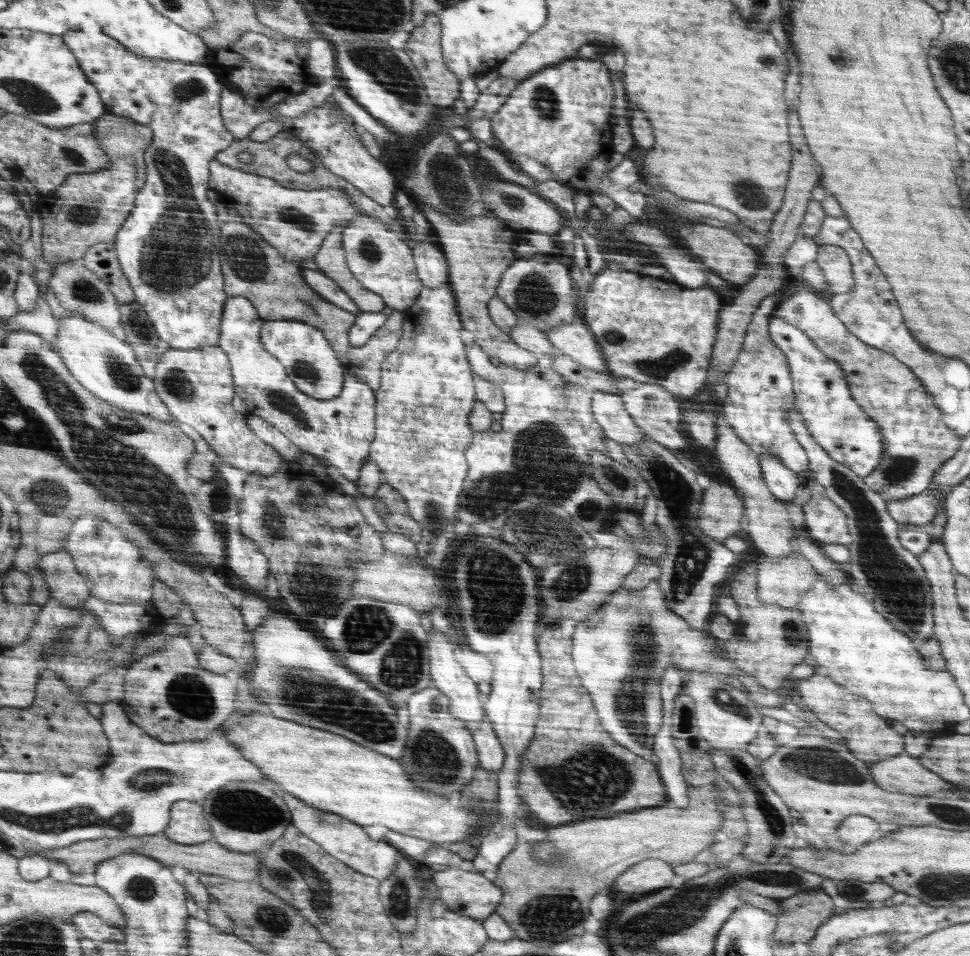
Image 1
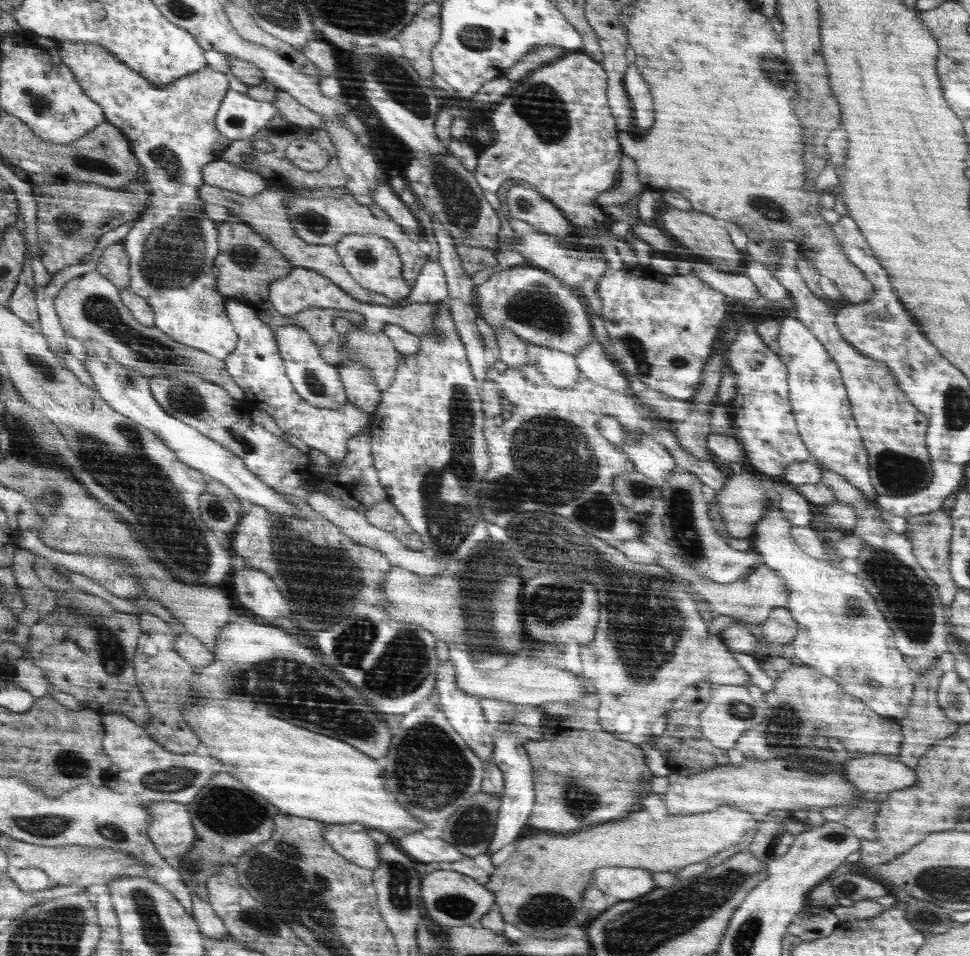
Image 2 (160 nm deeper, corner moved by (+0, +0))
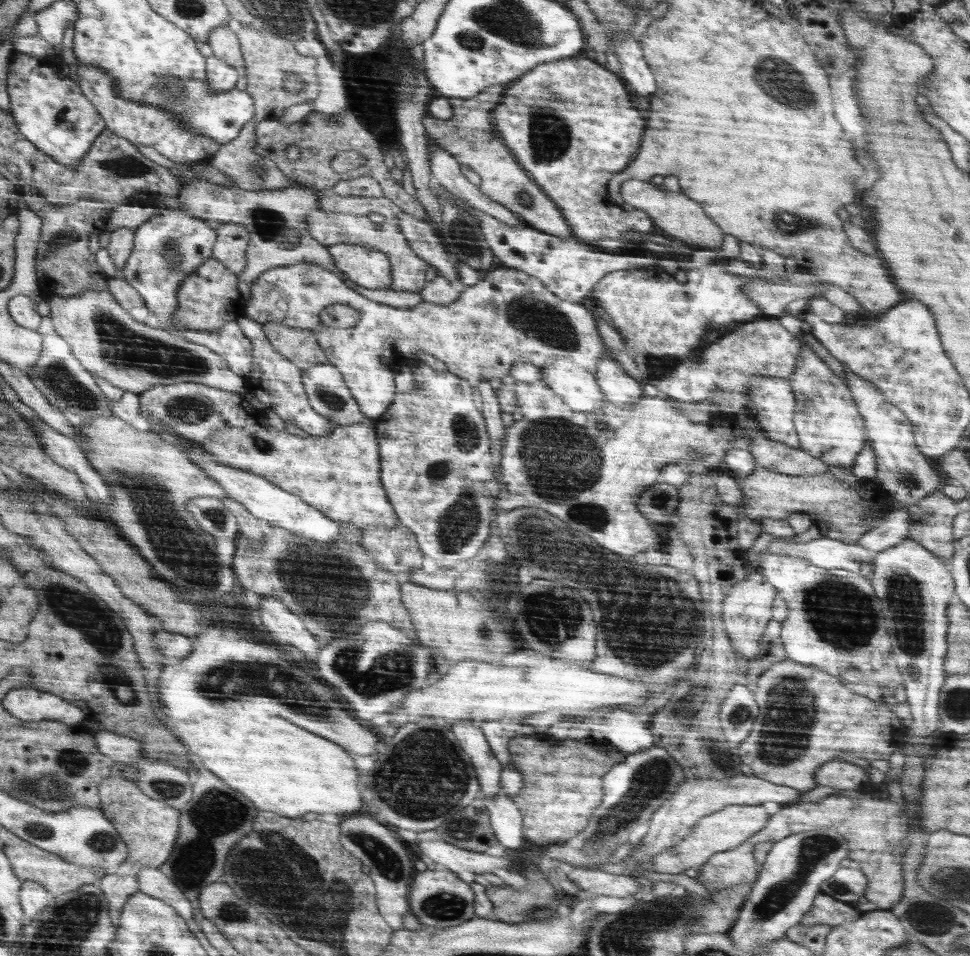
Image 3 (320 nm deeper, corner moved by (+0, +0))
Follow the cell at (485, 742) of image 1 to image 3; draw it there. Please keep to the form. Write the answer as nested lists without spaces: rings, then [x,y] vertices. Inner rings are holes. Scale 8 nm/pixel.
[[[500,792],[490,801],[485,801],[490,815],[491,827],[497,842],[506,848],[521,850],[527,842],[523,837],[523,818],[516,802]]]

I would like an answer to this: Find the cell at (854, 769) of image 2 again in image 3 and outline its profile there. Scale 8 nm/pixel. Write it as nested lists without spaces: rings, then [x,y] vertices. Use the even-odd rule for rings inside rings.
[[[828,762],[828,766],[820,766],[813,772],[813,780],[820,786],[830,786],[830,788],[841,791],[866,789],[872,785],[866,770],[853,763],[848,762]]]

